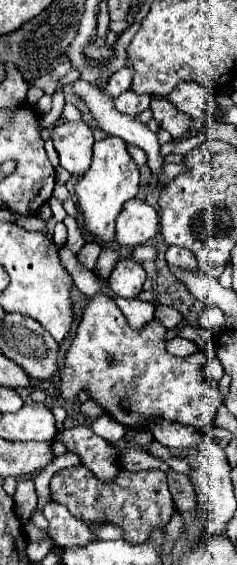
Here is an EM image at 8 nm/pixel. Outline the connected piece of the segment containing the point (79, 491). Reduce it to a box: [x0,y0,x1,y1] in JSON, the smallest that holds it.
[50,465,176,545]

